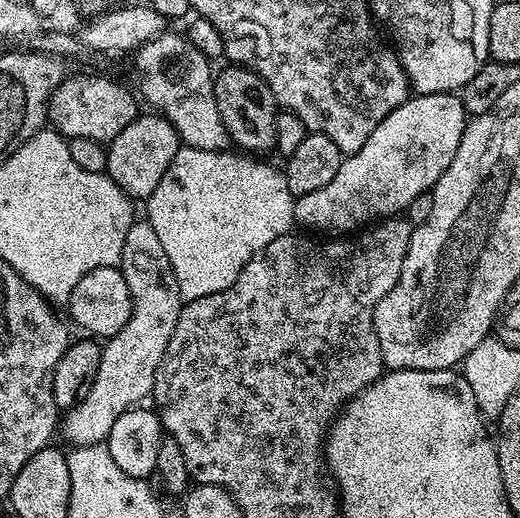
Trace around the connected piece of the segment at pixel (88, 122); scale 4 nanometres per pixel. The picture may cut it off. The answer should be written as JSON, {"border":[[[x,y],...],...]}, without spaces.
{"border":[[[81,73],[78,77],[69,75],[49,96],[48,120],[52,128],[66,139],[78,137],[108,143],[115,139],[115,135],[119,135],[119,131],[123,131],[123,127],[137,120],[138,98],[134,97],[127,90],[120,89],[109,77],[92,77],[89,73]]]}

